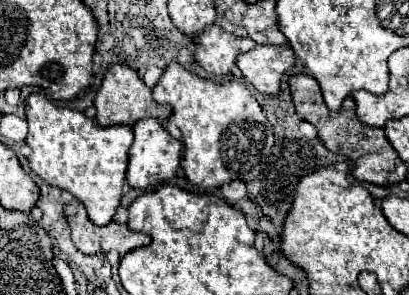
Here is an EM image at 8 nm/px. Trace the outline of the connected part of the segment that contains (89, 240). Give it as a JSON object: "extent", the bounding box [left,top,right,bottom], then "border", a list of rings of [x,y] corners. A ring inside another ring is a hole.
{"extent":[64,199,150,255],"border":[[[72,199],[64,207],[64,215],[68,219],[70,231],[72,231],[72,241],[74,245],[84,253],[84,255],[94,255],[94,253],[108,253],[108,251],[118,251],[120,255],[150,245],[150,237],[144,233],[136,233],[128,229],[128,225],[118,225],[110,221],[104,227],[94,225],[88,215],[84,205],[78,199]]]}

